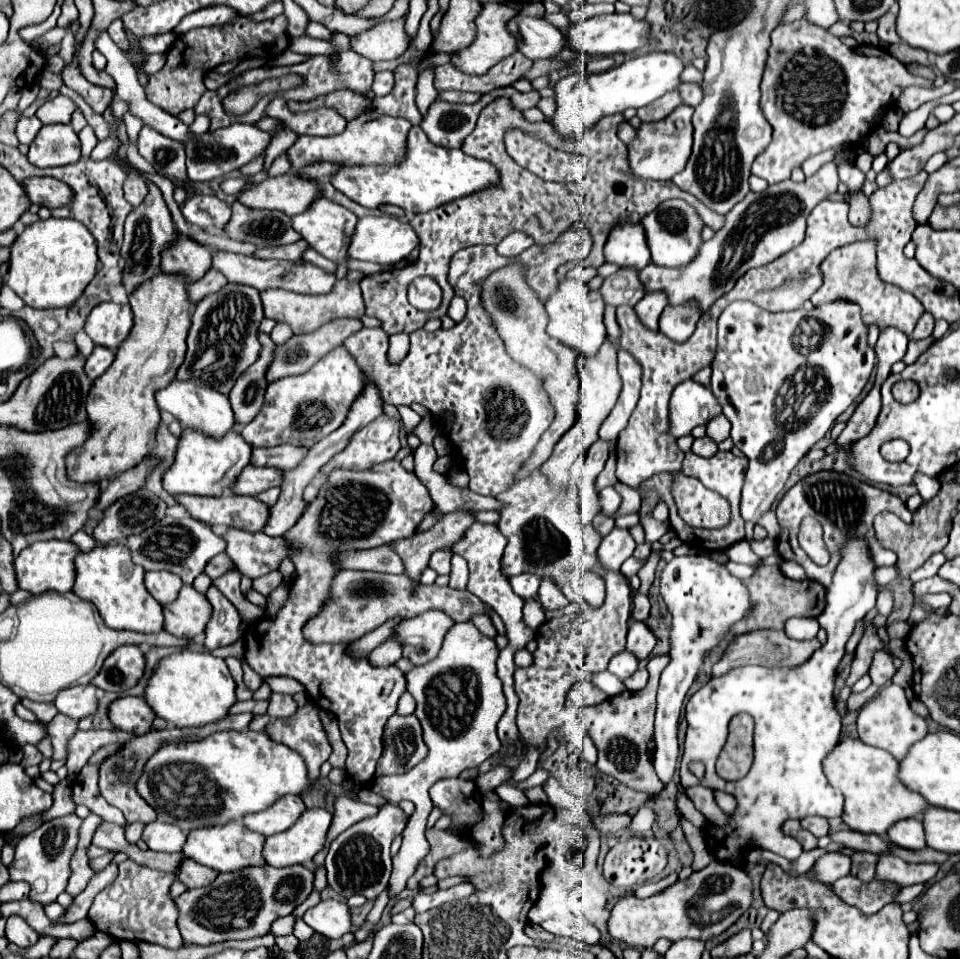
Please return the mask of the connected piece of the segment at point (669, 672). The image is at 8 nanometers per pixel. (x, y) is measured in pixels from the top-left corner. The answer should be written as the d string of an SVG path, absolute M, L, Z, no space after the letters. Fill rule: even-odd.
M705 554L677 556L661 572L661 596L673 614L671 624L671 664L663 670L657 690L657 714L655 714L655 754L653 766L663 784L671 782L677 770L679 744L677 744L677 722L683 706L683 698L691 688L703 658L715 648L729 626L743 618L751 606L749 592L739 578L731 576L723 564L717 564Z

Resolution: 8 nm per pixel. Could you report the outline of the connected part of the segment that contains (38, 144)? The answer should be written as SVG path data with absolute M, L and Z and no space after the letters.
M43 126L37 134L37 140L33 140L29 146L27 158L37 168L73 164L81 158L81 142L69 126Z

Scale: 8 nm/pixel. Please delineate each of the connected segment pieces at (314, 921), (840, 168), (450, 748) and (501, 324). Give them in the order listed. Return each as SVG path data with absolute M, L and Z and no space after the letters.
M321 900L303 914L303 920L327 938L341 938L351 930L349 906L339 900Z
M849 158L841 160L841 162L837 164L837 174L839 174L839 180L849 186L849 192L851 192L851 194L855 194L855 192L861 190L863 180L865 180L865 174L855 166L853 160L849 160Z
M461 622L449 630L435 660L415 666L407 674L407 690L417 700L415 716L421 722L429 754L413 770L397 776L381 776L373 786L373 792L387 798L391 804L399 804L401 800L411 800L415 804L415 812L403 830L401 850L393 856L389 880L391 900L403 892L413 868L429 852L429 842L425 840L427 816L433 808L429 804L429 788L441 778L455 778L467 768L477 768L501 748L497 722L505 712L505 696L497 676L497 656L499 650L493 638L477 632L473 624Z
M509 264L495 272L491 272L481 286L481 304L489 312L493 328L497 330L499 338L503 340L509 356L517 360L519 364L525 364L533 372L537 372L543 378L545 390L549 392L551 404L555 408L555 420L547 428L547 432L541 436L539 444L535 446L529 460L519 468L517 480L527 478L533 470L537 470L553 452L555 444L561 440L561 436L575 424L577 420L577 400L579 400L579 377L575 370L575 358L579 354L574 348L569 348L557 340L553 340L545 328L547 328L547 316L545 306L535 294L535 290L525 280L525 268L521 264Z

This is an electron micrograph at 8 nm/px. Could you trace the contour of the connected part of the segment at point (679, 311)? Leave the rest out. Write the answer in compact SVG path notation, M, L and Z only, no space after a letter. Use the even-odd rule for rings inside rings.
M689 300L679 306L667 306L665 312L661 314L659 330L675 342L685 342L691 336L699 318L701 308L695 300Z

